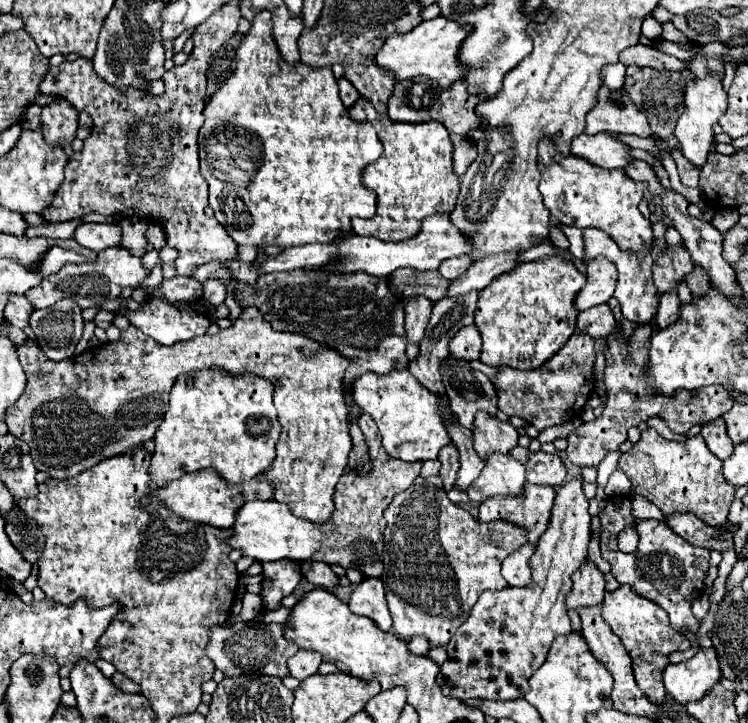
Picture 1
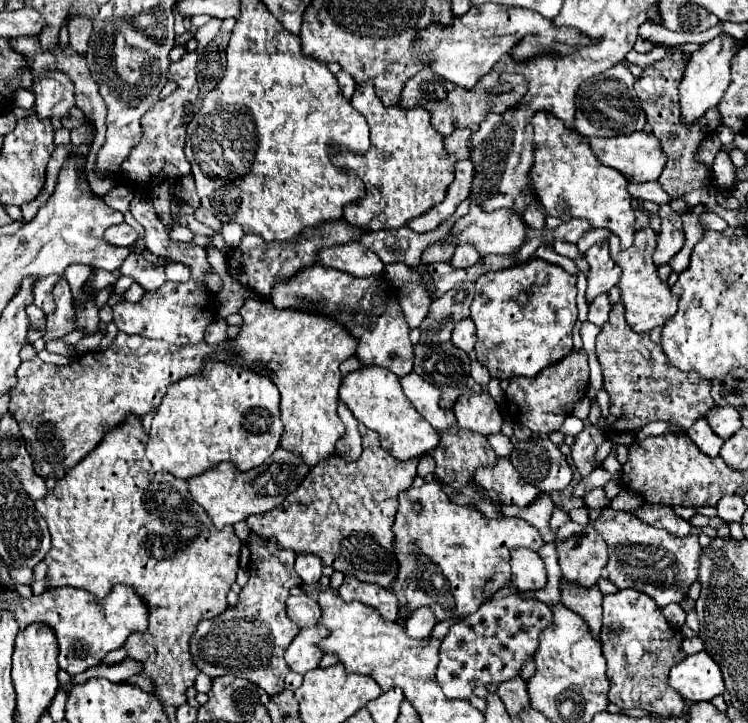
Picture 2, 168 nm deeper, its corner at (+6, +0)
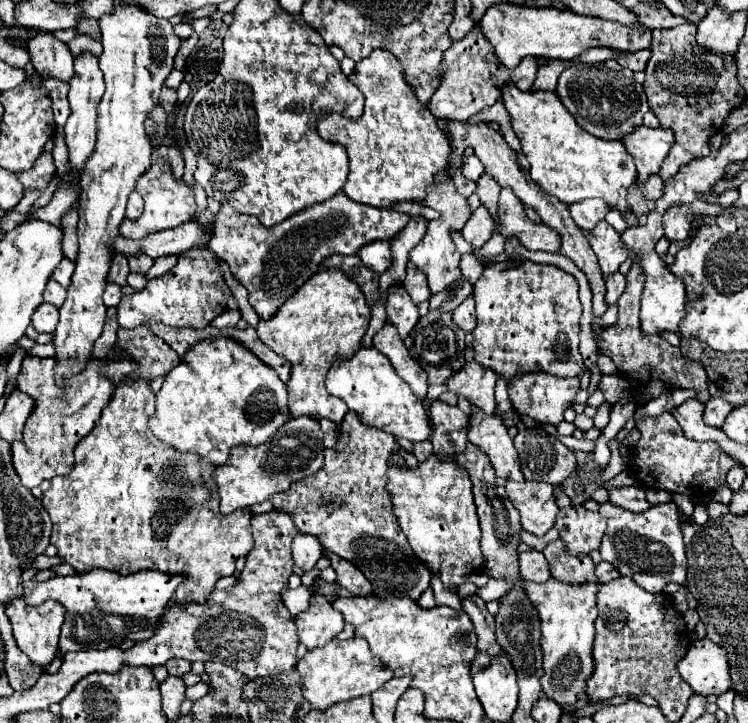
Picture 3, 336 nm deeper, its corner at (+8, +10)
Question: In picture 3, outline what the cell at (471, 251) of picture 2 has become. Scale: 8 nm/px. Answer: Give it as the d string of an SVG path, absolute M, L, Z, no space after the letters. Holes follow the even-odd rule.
M478 207L478 209L472 213L472 217L468 219L468 223L464 225L464 229L462 229L464 239L466 239L468 243L472 243L474 249L482 247L482 245L490 239L492 231L494 231L494 221L492 221L490 213L488 213L484 207Z

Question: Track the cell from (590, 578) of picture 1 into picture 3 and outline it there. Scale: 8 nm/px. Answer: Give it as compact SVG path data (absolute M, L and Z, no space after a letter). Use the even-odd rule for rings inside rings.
M570 505L558 511L556 529L568 553L580 557L590 555L600 547L602 535L606 531L606 521L600 513L592 513L582 505Z

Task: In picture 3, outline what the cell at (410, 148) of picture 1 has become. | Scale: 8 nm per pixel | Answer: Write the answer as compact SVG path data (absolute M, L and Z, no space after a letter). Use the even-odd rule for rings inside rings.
M376 49L374 53L370 53L364 61L356 63L354 73L351 73L348 78L366 95L364 115L358 121L348 121L340 115L330 115L330 117L318 121L320 137L324 141L340 143L348 151L350 173L348 173L348 181L344 185L344 193L356 203L378 207L378 209L392 209L396 203L406 203L406 201L410 201L410 203L424 201L428 185L432 185L432 181L434 181L436 173L440 173L440 169L448 167L448 157L450 157L448 139L438 129L436 117L412 93L408 83L402 79L402 65L388 51Z

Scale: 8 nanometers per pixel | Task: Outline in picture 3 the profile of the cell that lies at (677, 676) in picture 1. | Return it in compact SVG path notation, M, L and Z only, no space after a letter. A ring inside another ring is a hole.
M708 639L692 643L684 659L676 665L680 677L694 689L694 693L722 695L732 687L726 651Z

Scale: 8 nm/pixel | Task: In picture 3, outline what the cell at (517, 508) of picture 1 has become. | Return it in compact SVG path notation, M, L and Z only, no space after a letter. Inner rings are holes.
M472 405L472 411L474 413L470 417L468 441L488 455L496 471L496 477L502 477L508 481L524 481L518 453L514 449L514 443L500 415L494 413L492 417L488 417L474 405Z

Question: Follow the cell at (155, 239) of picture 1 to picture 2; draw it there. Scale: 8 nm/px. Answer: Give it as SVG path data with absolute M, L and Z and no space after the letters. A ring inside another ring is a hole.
M118 185L107 193L103 200L108 206L120 211L124 215L125 222L136 229L138 240L144 240L144 228L132 217L130 212L130 201L132 201L133 197L132 189L125 185Z

